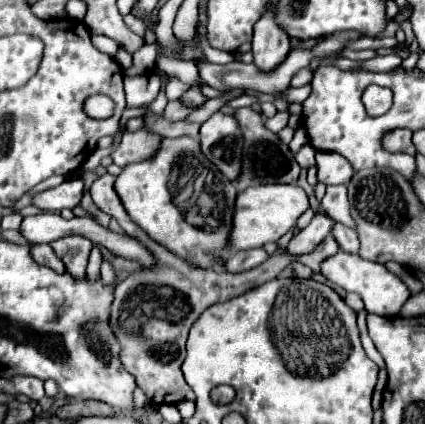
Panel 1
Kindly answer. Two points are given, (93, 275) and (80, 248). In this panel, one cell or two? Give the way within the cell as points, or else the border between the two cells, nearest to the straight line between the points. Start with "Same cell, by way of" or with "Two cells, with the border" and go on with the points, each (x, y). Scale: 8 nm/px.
Two cells, with the border (86, 278), (90, 253), (93, 246), (95, 245)

